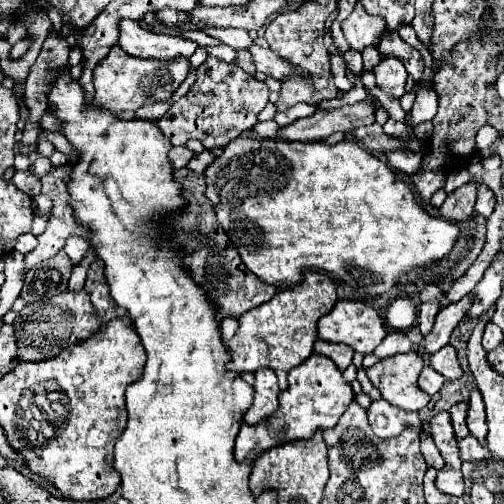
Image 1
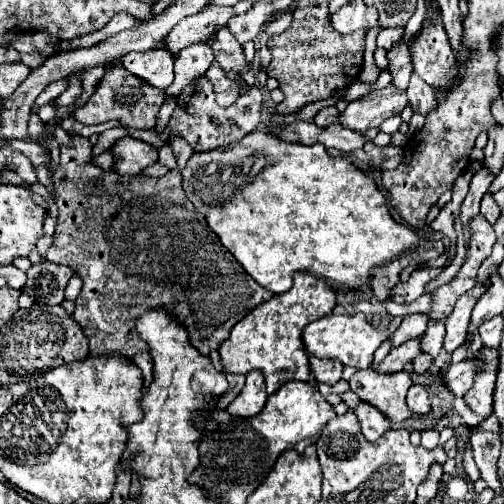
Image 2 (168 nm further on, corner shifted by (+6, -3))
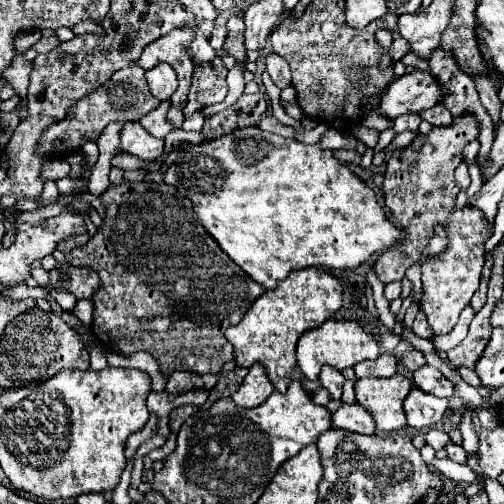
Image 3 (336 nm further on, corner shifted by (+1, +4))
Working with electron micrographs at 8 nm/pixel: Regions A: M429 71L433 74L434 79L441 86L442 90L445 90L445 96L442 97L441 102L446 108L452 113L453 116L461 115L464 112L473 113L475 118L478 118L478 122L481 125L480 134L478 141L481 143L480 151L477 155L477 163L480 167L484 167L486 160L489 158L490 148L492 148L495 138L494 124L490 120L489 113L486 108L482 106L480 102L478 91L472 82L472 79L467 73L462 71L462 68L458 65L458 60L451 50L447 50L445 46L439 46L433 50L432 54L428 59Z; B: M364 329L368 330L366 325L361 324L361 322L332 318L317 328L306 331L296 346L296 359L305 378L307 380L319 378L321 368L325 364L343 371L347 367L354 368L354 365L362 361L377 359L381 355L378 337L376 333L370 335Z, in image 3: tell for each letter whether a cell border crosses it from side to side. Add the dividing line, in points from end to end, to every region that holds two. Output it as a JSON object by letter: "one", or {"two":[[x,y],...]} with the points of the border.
{"A":"one","B":"one"}

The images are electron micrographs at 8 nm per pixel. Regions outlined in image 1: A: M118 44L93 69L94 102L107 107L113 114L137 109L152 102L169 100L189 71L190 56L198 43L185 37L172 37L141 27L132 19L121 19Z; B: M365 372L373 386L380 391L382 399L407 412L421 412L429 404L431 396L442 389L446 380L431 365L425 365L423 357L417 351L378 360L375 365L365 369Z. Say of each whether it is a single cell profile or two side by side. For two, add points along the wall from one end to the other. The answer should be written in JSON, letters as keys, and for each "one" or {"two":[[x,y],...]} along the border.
{"A":{"two":[[118,44],[125,52],[135,56],[160,59],[168,59],[177,55],[189,57]]},"B":{"two":[[425,365],[420,370],[417,384],[430,396]]}}

